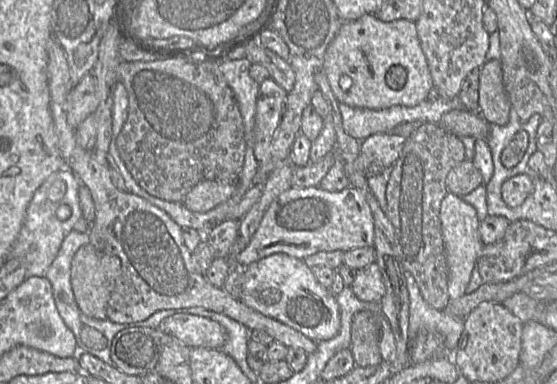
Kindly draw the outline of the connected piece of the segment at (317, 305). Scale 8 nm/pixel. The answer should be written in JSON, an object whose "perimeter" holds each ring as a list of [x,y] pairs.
{"perimeter":[[[275,253],[244,268],[240,300],[251,309],[282,322],[319,342],[334,337],[340,328],[340,309],[329,289],[316,279],[303,259]]]}

